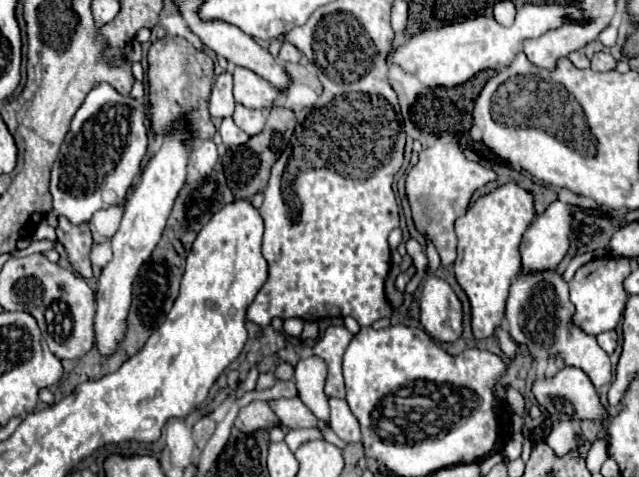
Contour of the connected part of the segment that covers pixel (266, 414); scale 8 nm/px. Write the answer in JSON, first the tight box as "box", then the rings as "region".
{"box":[234,401,278,433],"region":[[[252,401],[246,407],[240,409],[234,427],[240,429],[242,433],[252,433],[258,429],[266,429],[266,427],[274,427],[278,425],[276,415],[272,413],[272,409],[268,407],[266,401]]]}

